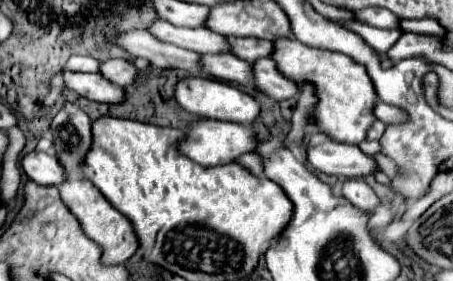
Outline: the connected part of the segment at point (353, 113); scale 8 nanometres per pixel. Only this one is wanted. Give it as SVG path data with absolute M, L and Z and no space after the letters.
M293 37L275 41L273 59L277 61L277 67L285 77L297 81L299 85L305 79L315 85L319 103L313 115L315 115L317 125L327 137L341 143L355 143L355 145L365 141L367 131L375 121L373 107L375 107L377 95L375 95L371 77L367 75L367 69L361 67L361 63L337 51L323 51L323 49L307 47Z

